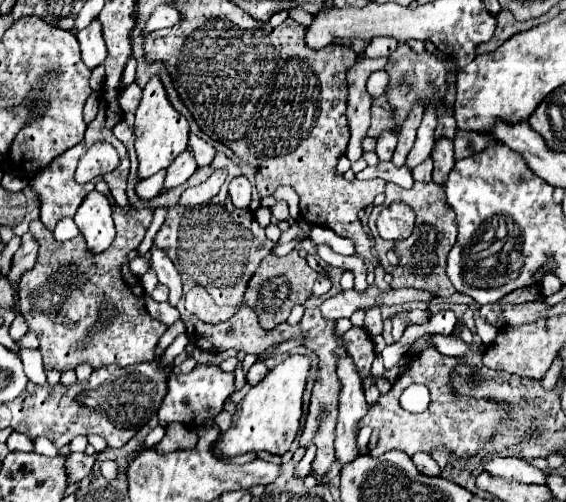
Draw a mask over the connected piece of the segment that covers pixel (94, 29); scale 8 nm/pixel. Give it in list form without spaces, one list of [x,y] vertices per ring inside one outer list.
[[[94,20],[86,30],[78,34],[80,50],[82,50],[82,62],[92,70],[100,66],[106,58],[106,46],[102,38],[102,26],[98,20]]]

